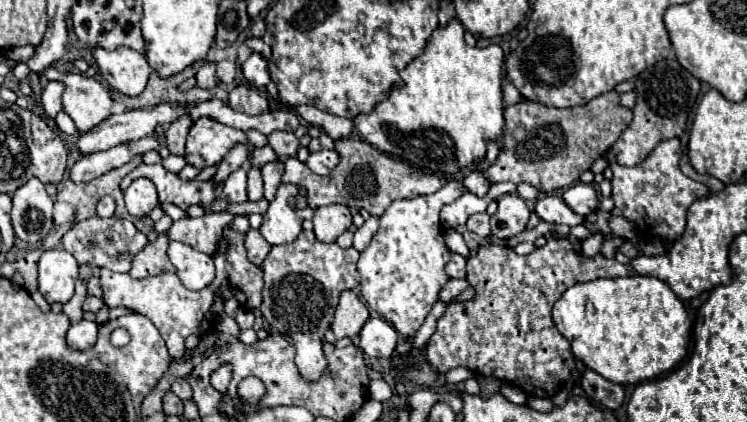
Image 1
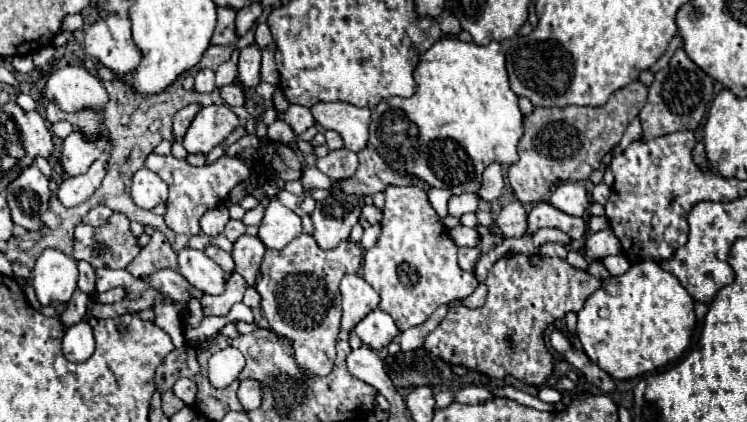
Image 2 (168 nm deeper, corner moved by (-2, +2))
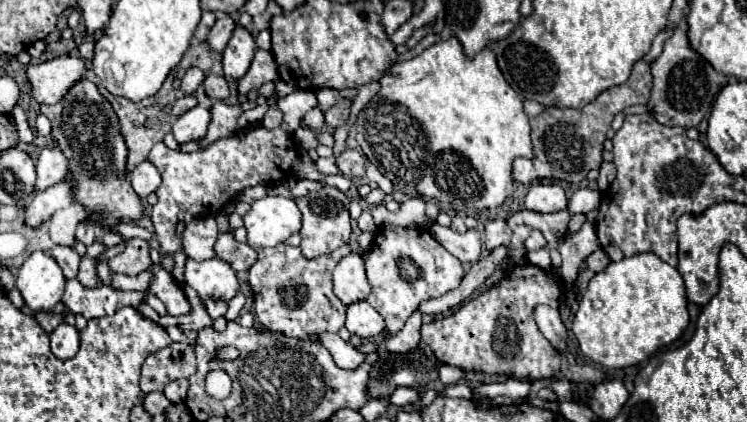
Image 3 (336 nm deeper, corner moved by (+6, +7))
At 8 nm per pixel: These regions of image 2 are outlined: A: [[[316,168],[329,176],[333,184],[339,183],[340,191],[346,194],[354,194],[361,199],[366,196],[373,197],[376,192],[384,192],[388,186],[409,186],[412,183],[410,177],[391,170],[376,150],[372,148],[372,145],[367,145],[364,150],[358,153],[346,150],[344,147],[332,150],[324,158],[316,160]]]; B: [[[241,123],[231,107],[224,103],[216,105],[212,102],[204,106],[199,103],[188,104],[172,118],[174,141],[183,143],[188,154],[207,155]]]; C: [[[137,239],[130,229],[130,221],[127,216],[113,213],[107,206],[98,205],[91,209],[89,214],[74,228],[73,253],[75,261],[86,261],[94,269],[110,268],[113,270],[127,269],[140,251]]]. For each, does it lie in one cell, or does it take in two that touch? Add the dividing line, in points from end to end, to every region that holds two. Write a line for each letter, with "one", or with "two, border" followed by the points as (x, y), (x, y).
A: two, border (358, 153), (358, 165), (354, 173), (338, 182)
B: two, border (203, 106), (194, 115), (181, 141)
C: two, border (114, 213), (103, 225), (94, 226), (83, 221)

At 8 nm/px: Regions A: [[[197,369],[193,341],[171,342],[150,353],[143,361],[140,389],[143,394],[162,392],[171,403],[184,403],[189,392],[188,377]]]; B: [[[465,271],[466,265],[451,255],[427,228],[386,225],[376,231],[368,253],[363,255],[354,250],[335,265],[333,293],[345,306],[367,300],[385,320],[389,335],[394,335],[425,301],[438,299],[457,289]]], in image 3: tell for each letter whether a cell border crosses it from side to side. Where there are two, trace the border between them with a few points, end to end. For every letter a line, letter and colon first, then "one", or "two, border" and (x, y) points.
A: two, border (187, 378), (174, 378), (163, 388), (163, 391)
B: two, border (363, 255), (363, 268), (370, 286), (370, 293), (366, 299)

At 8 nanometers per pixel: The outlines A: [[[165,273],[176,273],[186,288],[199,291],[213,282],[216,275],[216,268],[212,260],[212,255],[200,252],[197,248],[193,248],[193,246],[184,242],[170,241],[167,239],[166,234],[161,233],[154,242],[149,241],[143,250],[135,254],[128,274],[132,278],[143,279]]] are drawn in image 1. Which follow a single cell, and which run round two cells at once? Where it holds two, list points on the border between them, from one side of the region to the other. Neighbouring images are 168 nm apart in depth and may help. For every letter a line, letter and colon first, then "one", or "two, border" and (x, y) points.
A: two, border (169, 240), (166, 253), (176, 272)

